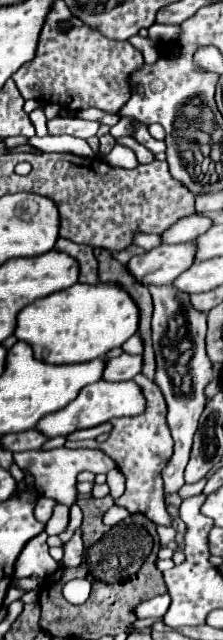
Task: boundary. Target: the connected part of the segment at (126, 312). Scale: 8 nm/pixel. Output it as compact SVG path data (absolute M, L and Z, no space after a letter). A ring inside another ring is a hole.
M76 283L66 291L38 299L18 315L16 337L34 347L34 357L46 363L84 363L104 357L110 349L128 341L140 323L140 309L118 283Z

